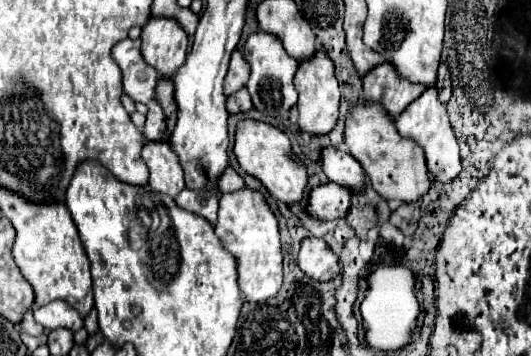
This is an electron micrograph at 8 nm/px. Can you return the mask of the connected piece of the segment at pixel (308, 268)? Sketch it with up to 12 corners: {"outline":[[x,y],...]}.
{"outline":[[321,238],[301,242],[297,264],[309,278],[333,280],[337,254]]}

